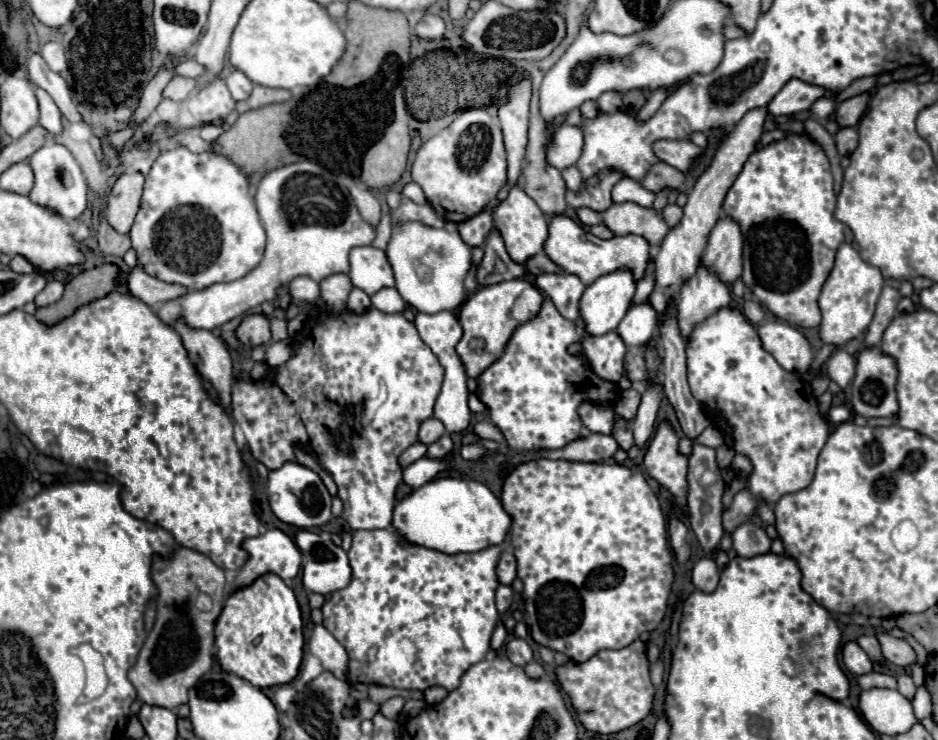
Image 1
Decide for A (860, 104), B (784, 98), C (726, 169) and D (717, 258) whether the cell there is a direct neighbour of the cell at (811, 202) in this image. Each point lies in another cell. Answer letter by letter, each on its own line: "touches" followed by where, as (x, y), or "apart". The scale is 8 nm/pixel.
A: apart
B: apart
C: touches (734, 180)
D: touches (743, 239)

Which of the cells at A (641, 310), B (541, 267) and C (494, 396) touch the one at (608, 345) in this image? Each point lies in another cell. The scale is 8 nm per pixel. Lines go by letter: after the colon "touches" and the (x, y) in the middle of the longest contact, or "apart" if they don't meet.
A: touches (622, 339)
B: apart
C: touches (595, 371)

